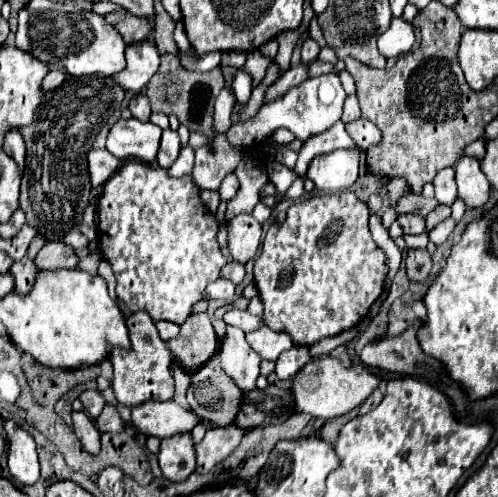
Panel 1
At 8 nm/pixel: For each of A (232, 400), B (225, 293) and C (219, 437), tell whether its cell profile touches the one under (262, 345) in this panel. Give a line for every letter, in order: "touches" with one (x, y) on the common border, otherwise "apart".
A: apart
B: apart
C: apart

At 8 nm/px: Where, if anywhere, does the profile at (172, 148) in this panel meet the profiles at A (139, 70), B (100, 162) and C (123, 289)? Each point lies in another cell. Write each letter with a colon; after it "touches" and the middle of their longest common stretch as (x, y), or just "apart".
A: apart
B: apart
C: touches (160, 166)

